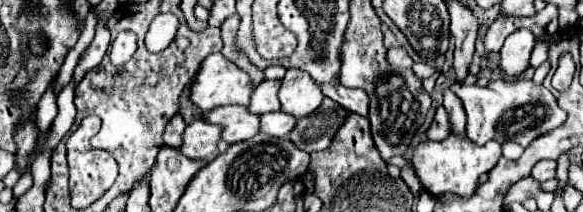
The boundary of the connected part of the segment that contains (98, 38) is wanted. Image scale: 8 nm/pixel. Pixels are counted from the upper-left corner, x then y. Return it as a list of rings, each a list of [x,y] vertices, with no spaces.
[[[99,24],[97,30],[95,30],[95,38],[93,38],[93,42],[91,42],[89,48],[83,52],[83,58],[79,60],[79,64],[75,66],[75,82],[79,82],[81,76],[83,76],[87,70],[95,68],[95,66],[103,60],[109,42],[111,42],[111,36],[107,34],[105,24]]]

